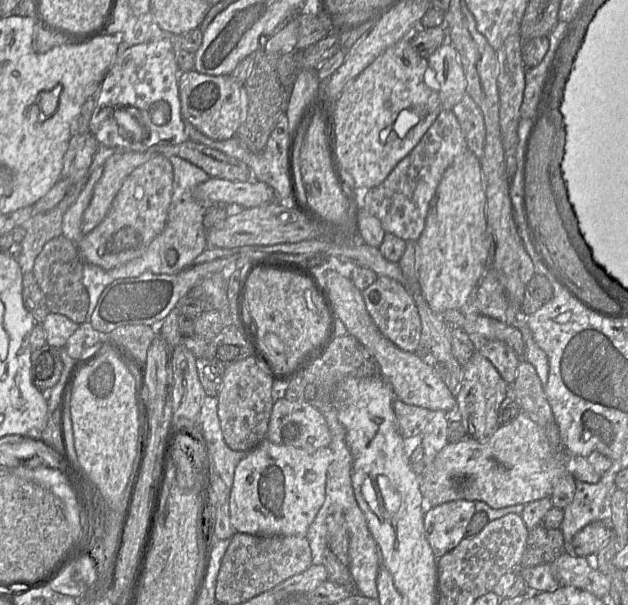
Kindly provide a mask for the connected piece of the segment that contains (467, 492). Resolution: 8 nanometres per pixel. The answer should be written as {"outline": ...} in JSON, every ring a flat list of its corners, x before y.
{"outline":[[521,411,513,421,499,427,484,441,465,437,460,442,448,443,430,464,424,464,424,471,420,476,420,491,427,505,432,507,450,501,467,500,482,501,493,509,500,509,519,504,526,505,550,497,558,479,566,473,572,474,576,481,595,484,610,466,611,461,597,451,588,456,573,454,566,448,563,451,554,451,543,429]]}

